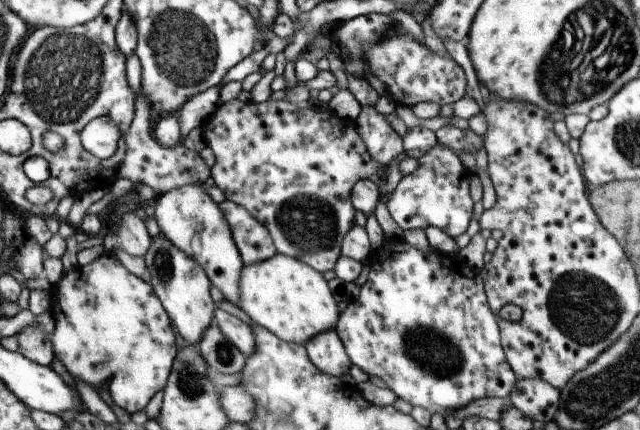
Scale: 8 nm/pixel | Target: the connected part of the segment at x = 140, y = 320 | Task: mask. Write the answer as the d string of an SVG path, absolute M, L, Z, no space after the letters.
M103 252L95 261L85 266L77 266L62 276L53 287L56 308L51 311L55 321L52 335L52 350L71 374L93 389L105 389L115 405L127 413L143 411L153 395L164 389L167 378L176 360L176 338L170 317L151 284L130 273L112 252Z

